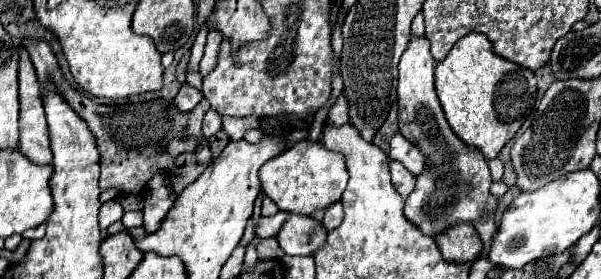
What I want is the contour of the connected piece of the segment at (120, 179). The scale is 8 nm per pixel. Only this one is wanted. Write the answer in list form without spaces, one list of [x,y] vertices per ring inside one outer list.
[[[23,39],[23,47],[29,51],[29,57],[35,65],[37,79],[41,85],[41,91],[47,89],[47,83],[53,83],[63,95],[63,99],[73,107],[73,111],[83,117],[87,127],[93,131],[93,137],[99,147],[101,155],[101,179],[99,179],[99,189],[121,189],[121,195],[141,195],[145,197],[145,187],[153,179],[153,175],[163,173],[169,175],[175,169],[175,157],[169,153],[169,141],[171,139],[191,139],[195,137],[199,147],[195,149],[197,163],[209,163],[211,161],[211,147],[209,139],[203,137],[201,125],[205,111],[209,111],[209,101],[201,101],[193,111],[183,113],[179,107],[169,101],[169,99],[155,99],[155,101],[143,101],[143,103],[121,103],[121,105],[101,105],[91,99],[87,99],[83,93],[73,89],[49,49],[45,41],[33,41],[33,39]]]

